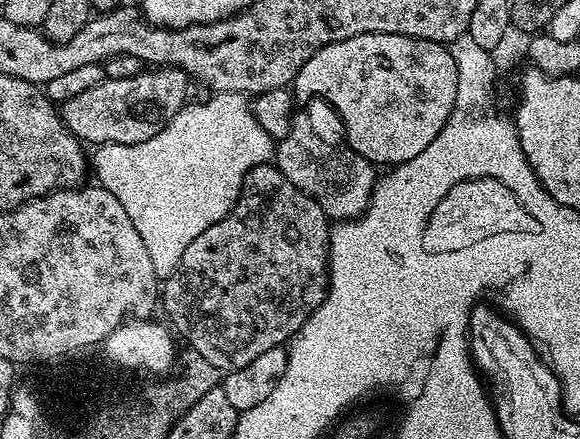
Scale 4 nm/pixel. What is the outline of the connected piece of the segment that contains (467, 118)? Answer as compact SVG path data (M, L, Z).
M473 103L473 109L451 110L447 124L437 133L437 137L422 153L417 153L413 161L405 161L392 166L382 176L389 181L389 193L397 199L415 199L415 187L447 187L450 191L458 183L467 179L499 179L509 188L528 211L551 209L554 197L541 185L537 173L529 165L521 149L519 130L514 122L503 115L494 115L489 105Z

